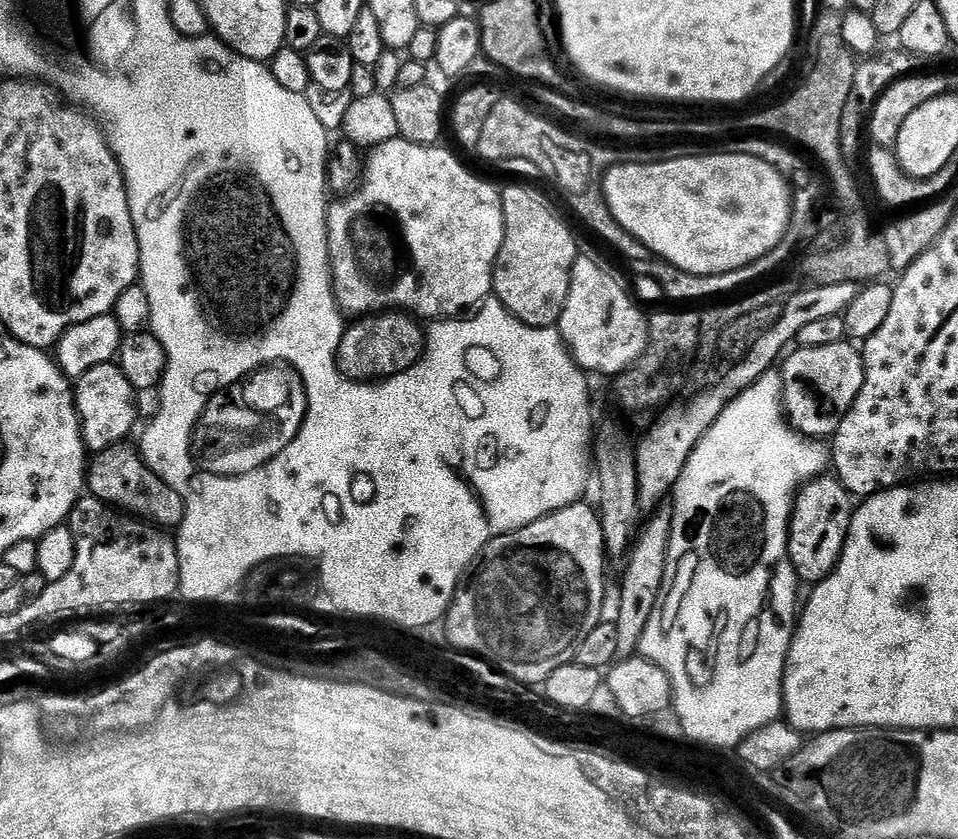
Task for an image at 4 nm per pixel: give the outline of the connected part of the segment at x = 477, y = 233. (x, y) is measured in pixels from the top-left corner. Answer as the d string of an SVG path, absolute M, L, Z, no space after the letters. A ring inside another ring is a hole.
M399 138L388 141L371 149L366 167L362 173L362 183L347 198L331 205L328 210L328 249L332 259L332 285L336 291L336 303L345 313L374 314L379 310L407 310L417 317L456 318L475 309L481 302L489 299L492 292L492 271L502 246L504 237L504 211L500 201L501 189L487 184L480 176L475 176L458 157L447 152L444 146L415 144Z

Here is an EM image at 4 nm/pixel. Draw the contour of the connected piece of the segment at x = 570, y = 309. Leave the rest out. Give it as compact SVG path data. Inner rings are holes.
M584 254L577 255L572 267L570 294L566 298L566 306L562 310L558 327L564 343L572 353L572 359L584 369L585 373L605 372L610 378L631 369L647 350L650 339L649 321L640 313L640 308L632 301L631 294L598 261L591 260Z

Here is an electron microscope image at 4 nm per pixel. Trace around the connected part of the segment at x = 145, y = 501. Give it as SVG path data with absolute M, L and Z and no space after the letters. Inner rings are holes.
M121 442L91 457L86 469L86 488L103 504L137 517L161 530L176 530L184 520L182 498L160 477L135 447Z

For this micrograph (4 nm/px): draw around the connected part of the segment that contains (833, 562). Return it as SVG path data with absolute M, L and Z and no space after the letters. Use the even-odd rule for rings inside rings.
M820 474L807 481L797 491L792 505L792 518L788 521L788 560L794 566L797 581L804 583L805 580L808 586L821 584L838 566L854 511L852 493L840 483L839 479L829 476L828 474Z

